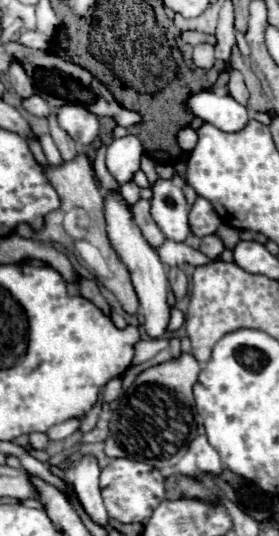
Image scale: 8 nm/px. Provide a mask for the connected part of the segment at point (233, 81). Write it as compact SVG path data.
M232 70L230 72L230 82L228 82L228 92L230 96L240 102L242 106L248 104L248 90L246 90L246 84L244 84L244 76L240 70Z

